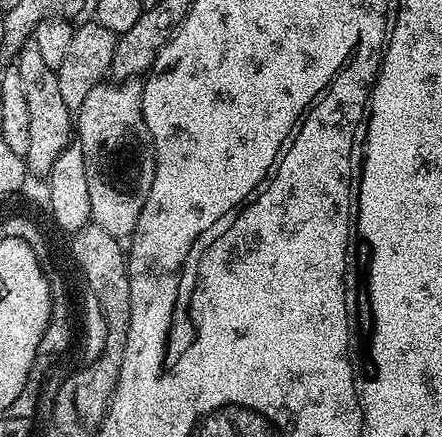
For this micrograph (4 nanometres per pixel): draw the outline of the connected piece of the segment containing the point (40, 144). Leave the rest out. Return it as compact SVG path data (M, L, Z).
M34 42L25 43L17 53L16 66L20 73L20 82L24 84L24 94L28 101L30 114L30 144L25 155L26 170L31 176L49 176L56 165L56 159L72 142L72 112L60 94L60 81L55 68L48 66L40 57L40 49Z

